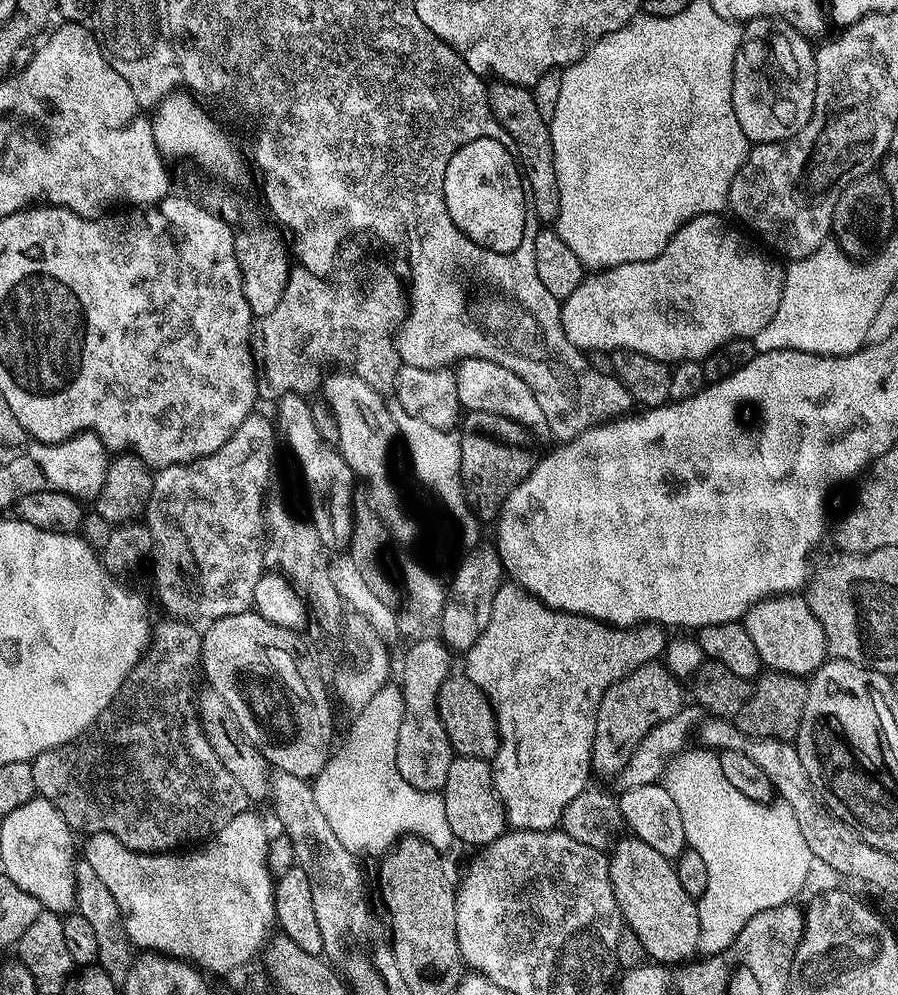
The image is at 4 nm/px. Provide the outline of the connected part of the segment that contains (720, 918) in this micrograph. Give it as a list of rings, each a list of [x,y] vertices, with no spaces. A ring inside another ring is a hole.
[[[703,746],[697,749],[697,752],[685,750],[675,757],[665,767],[662,783],[678,805],[678,814],[682,814],[687,847],[698,850],[706,861],[706,894],[696,900],[700,923],[699,951],[704,956],[713,956],[729,948],[754,914],[795,901],[808,880],[814,857],[810,846],[806,846],[806,838],[802,838],[802,830],[798,830],[798,818],[794,818],[788,804],[761,802],[746,798],[746,794],[738,794],[734,786],[724,783],[719,767],[714,766],[713,753]]]

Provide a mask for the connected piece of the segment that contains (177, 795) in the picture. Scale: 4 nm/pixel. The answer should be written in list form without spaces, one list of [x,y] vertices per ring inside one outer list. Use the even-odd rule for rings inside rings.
[[[168,618],[166,620],[165,624],[160,624],[157,628],[155,625],[151,629],[148,648],[144,655],[130,670],[126,682],[122,682],[122,686],[110,702],[110,706],[106,706],[106,710],[102,710],[102,714],[98,714],[98,718],[88,727],[88,731],[62,746],[38,754],[36,759],[31,761],[37,797],[50,801],[58,810],[58,814],[62,814],[62,818],[66,818],[73,833],[105,832],[106,834],[114,834],[114,838],[118,838],[118,842],[122,842],[135,852],[171,852],[181,846],[191,845],[193,842],[207,841],[215,836],[218,830],[222,830],[222,826],[226,826],[226,822],[230,822],[230,818],[238,818],[238,814],[242,814],[250,804],[246,790],[242,790],[242,786],[238,786],[238,781],[231,776],[230,770],[226,770],[226,766],[222,766],[222,762],[218,762],[218,754],[214,754],[210,742],[206,742],[206,734],[200,725],[200,717],[196,715],[196,694],[198,691],[196,676],[198,680],[198,673],[201,671],[200,655],[202,654],[201,629],[183,618]]]

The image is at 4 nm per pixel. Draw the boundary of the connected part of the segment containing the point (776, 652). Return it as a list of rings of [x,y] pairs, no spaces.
[[[785,594],[759,600],[744,615],[742,623],[746,634],[750,634],[750,639],[754,641],[761,665],[773,672],[784,672],[788,676],[808,678],[824,665],[829,655],[822,626],[814,618],[807,599],[803,595]]]

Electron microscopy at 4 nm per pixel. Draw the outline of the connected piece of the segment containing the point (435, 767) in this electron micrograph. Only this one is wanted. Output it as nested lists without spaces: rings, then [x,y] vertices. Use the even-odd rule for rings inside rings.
[[[422,638],[413,639],[413,644],[408,648],[398,679],[400,692],[404,696],[404,713],[399,727],[396,762],[399,773],[411,786],[420,791],[439,793],[446,782],[446,774],[450,774],[454,753],[439,720],[436,698],[443,680],[449,676],[454,656],[439,638],[418,639]]]

